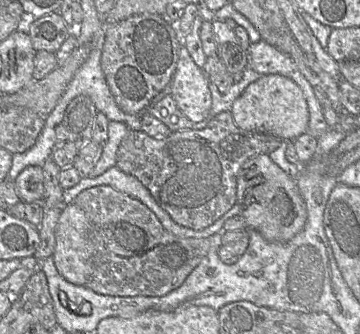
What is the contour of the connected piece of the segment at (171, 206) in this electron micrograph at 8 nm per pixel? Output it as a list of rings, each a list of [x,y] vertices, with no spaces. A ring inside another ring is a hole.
[[[224,111],[203,129],[175,131],[162,138],[129,130],[118,147],[116,166],[136,177],[177,224],[202,230],[237,203],[237,176],[242,165],[259,154],[269,155],[282,142],[272,134],[240,129],[231,111]]]

